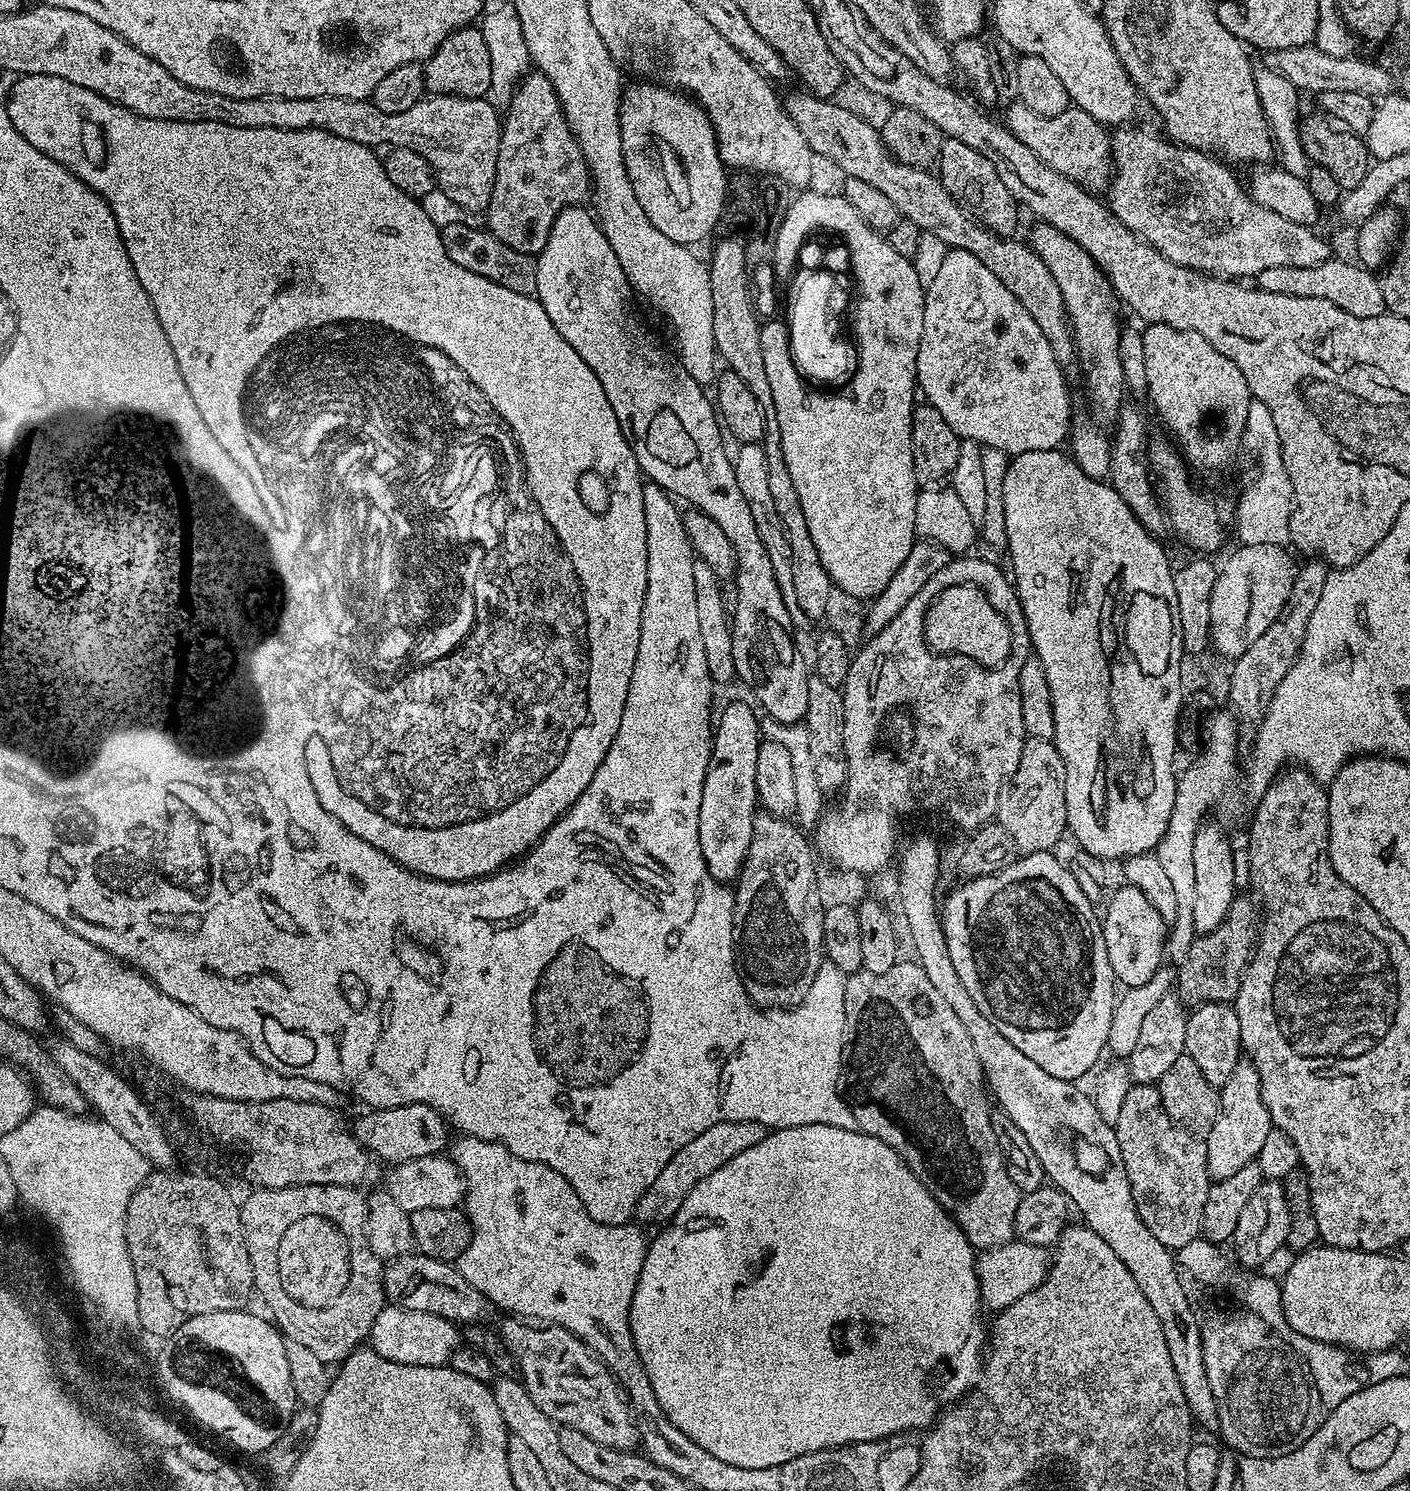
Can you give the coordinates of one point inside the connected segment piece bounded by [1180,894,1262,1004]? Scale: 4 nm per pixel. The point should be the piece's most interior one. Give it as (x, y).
(1213, 968)

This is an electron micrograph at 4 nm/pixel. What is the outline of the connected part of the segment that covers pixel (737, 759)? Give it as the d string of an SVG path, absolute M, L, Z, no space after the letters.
M736 700L721 712L719 709L712 733L712 756L708 760L704 785L700 788L700 853L708 867L708 875L721 882L732 882L739 877L750 850L758 811L754 766L758 766L758 750L762 743L761 717L756 716L757 709L749 704Z

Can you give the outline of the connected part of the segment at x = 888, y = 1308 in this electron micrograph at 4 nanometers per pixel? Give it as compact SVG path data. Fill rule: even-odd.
M807 1124L797 1128L781 1128L769 1131L766 1138L758 1146L750 1146L750 1150L742 1150L730 1162L726 1162L714 1174L704 1179L695 1192L692 1192L680 1207L680 1215L669 1220L659 1229L656 1237L651 1237L648 1245L648 1253L644 1255L644 1265L640 1271L640 1277L634 1290L634 1298L628 1315L628 1325L634 1338L634 1346L638 1350L638 1358L648 1375L648 1381L652 1387L652 1397L658 1402L658 1406L664 1412L665 1418L690 1442L702 1446L706 1454L714 1454L718 1462L726 1462L730 1466L749 1468L750 1470L776 1470L780 1465L790 1462L799 1456L805 1456L811 1452L821 1452L824 1448L843 1448L850 1444L866 1444L869 1442L884 1442L887 1436L896 1436L899 1432L912 1432L915 1428L931 1429L936 1423L942 1410L955 1405L964 1399L976 1384L980 1381L980 1374L984 1366L986 1355L986 1324L980 1321L980 1308L982 1309L982 1281L976 1276L977 1253L972 1243L966 1238L966 1234L956 1225L956 1221L948 1215L943 1206L928 1193L928 1187L912 1173L910 1166L902 1162L902 1158L886 1142L878 1142L870 1134L859 1130L842 1130L838 1126L822 1126L821 1124Z

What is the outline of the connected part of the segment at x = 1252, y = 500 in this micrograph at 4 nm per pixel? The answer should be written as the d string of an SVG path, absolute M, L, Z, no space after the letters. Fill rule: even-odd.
M1256 404L1246 414L1246 430L1242 430L1241 449L1256 459L1256 473L1252 480L1244 484L1240 492L1240 502L1234 508L1234 532L1240 535L1239 543L1250 546L1284 546L1290 541L1290 514L1292 513L1292 487L1290 486L1290 474L1286 474L1286 466L1282 462L1282 444L1278 442L1278 429L1274 426L1274 418L1266 406Z

